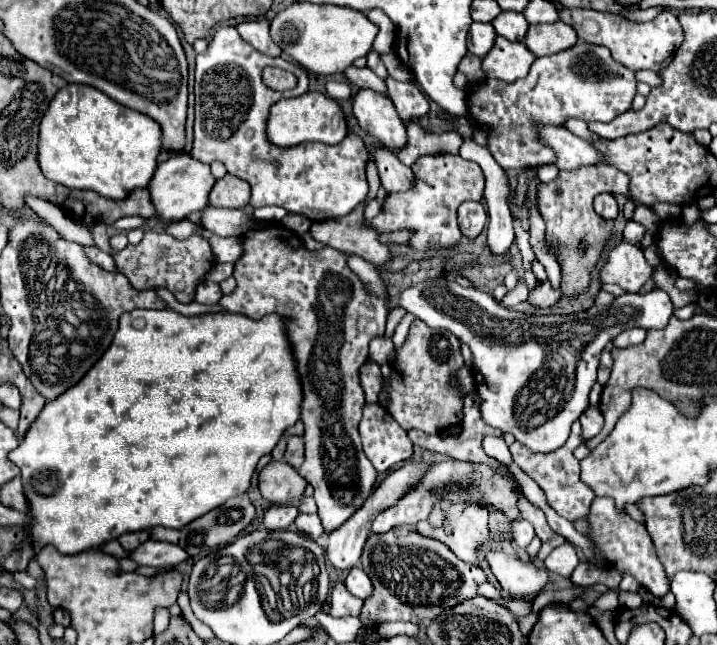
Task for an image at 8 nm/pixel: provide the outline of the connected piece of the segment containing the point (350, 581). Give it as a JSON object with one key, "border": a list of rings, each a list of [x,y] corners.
{"border":[[[354,567],[348,571],[346,579],[344,579],[348,591],[360,599],[366,599],[370,597],[372,593],[372,583],[370,583],[370,577],[366,577],[366,573],[360,569],[360,567]]]}

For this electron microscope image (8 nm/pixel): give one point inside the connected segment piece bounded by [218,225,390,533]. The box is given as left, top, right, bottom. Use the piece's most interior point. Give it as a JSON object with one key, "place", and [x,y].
{"place":[323,300]}

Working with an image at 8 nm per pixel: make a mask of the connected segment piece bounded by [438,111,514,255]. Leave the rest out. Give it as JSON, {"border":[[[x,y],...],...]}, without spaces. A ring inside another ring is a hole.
{"border":[[[446,111],[438,113],[440,119],[452,123],[454,131],[462,137],[462,147],[460,147],[460,155],[464,159],[470,159],[474,163],[480,165],[484,177],[486,177],[486,191],[484,191],[484,199],[486,199],[486,205],[488,205],[488,245],[492,249],[494,255],[502,255],[514,241],[514,229],[512,229],[512,215],[510,215],[510,185],[508,185],[508,177],[506,177],[506,171],[494,161],[494,157],[490,155],[490,151],[482,145],[478,145],[474,141],[474,127],[470,125],[468,117],[466,115],[450,115]]]}

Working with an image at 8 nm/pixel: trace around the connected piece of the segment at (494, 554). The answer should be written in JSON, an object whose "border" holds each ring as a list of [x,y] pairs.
{"border":[[[492,547],[484,549],[486,561],[498,577],[502,589],[514,597],[532,597],[540,593],[540,589],[550,581],[548,571],[544,567],[534,567],[530,563],[522,563],[514,557],[508,557],[502,551]]]}

